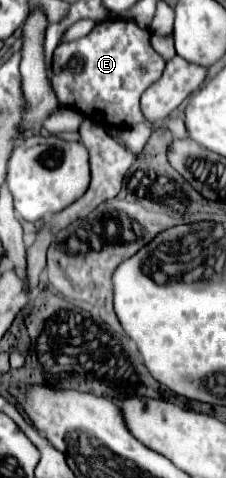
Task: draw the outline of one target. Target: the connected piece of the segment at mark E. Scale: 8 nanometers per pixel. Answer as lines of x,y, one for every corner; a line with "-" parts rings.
116,18
116,20
98,22
92,28
92,32
86,34
84,38
60,44
54,50
54,58
52,58
52,86
58,96
58,102
62,106
76,108
84,114
102,116
98,118
98,122
106,126
132,126
142,122
144,114
140,110
140,96
150,84
154,84
162,76
166,64
164,58
152,48
150,36
152,36
150,30
140,28
136,22

